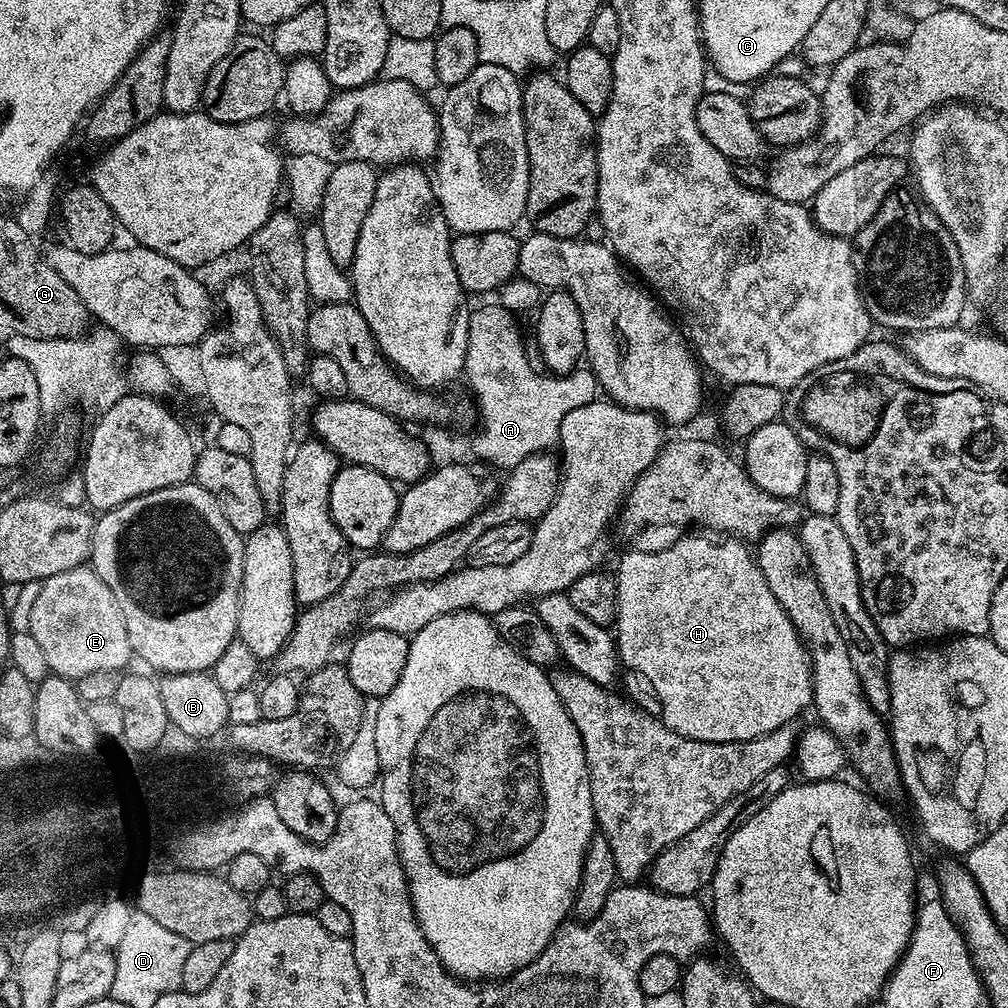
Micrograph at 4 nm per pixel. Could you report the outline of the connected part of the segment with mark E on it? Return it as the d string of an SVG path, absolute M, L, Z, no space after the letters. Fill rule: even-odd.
M91 566L62 570L62 574L43 580L37 587L28 632L42 646L49 669L73 682L94 670L119 673L129 667L128 659L134 656L118 602Z

